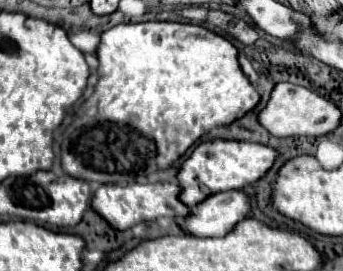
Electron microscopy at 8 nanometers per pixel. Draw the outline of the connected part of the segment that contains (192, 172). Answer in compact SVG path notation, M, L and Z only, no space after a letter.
M207 140L195 146L193 154L179 166L177 182L181 184L181 202L195 206L203 198L215 192L241 190L247 184L257 182L275 162L277 152L263 144L239 142L239 140Z

